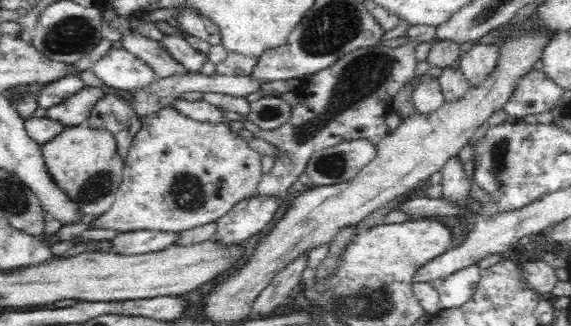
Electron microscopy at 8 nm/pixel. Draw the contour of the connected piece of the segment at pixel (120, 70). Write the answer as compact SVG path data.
M110 48L91 69L102 84L132 91L157 79L152 66L124 48Z

